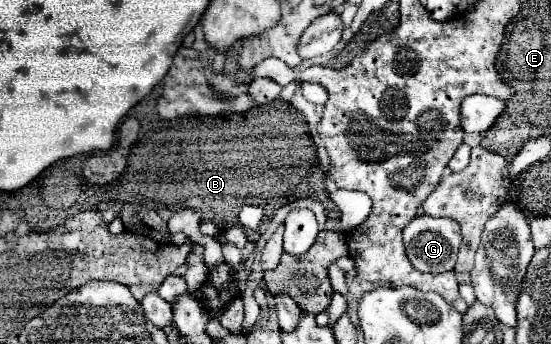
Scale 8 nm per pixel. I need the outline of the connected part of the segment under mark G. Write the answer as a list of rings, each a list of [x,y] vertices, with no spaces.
[[[416,217],[412,219],[404,231],[404,247],[412,267],[420,273],[444,273],[454,271],[458,247],[460,247],[460,225],[454,219],[434,219],[434,217]]]

